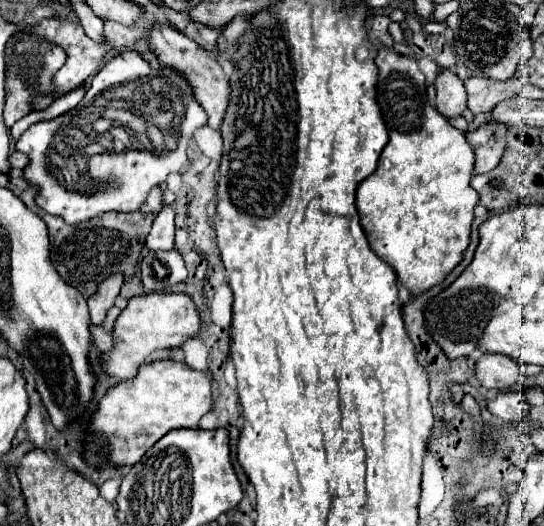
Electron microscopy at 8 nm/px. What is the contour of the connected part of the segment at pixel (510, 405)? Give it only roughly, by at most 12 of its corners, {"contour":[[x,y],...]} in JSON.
{"contour":[[500,391],[486,409],[502,421],[524,421],[528,403],[518,391]]}

